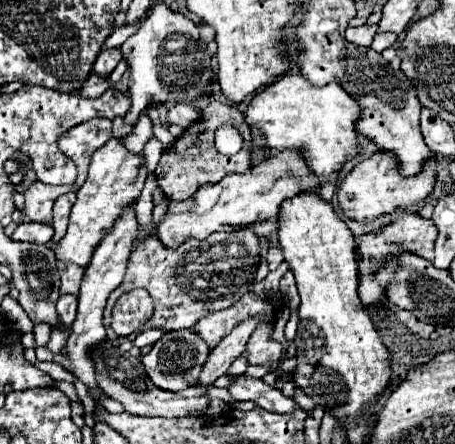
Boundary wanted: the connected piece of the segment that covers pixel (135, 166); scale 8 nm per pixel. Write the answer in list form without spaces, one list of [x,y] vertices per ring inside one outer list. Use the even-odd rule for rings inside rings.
[[[110,139],[102,149],[98,149],[92,155],[88,179],[78,189],[78,201],[72,207],[68,231],[60,241],[52,243],[52,251],[56,253],[58,261],[76,263],[80,267],[88,265],[94,247],[110,231],[114,219],[118,219],[118,215],[128,203],[134,203],[140,197],[142,185],[148,177],[148,171],[142,167],[144,167],[144,157],[126,151],[120,139]]]

